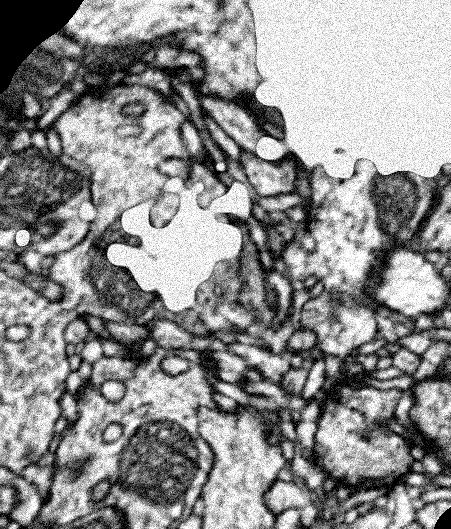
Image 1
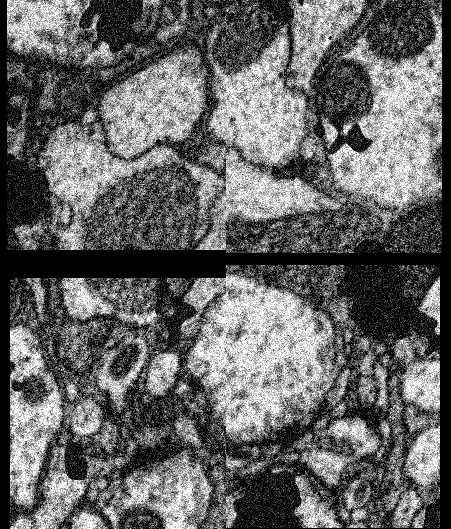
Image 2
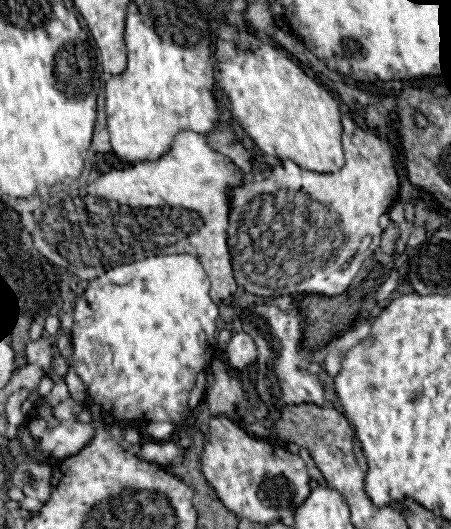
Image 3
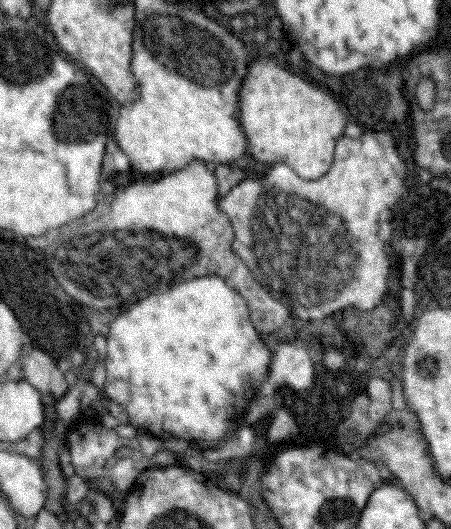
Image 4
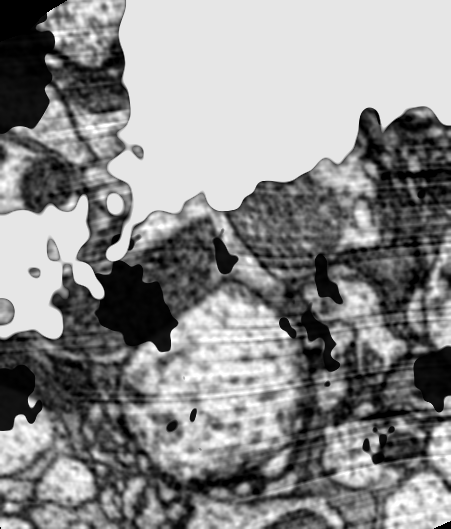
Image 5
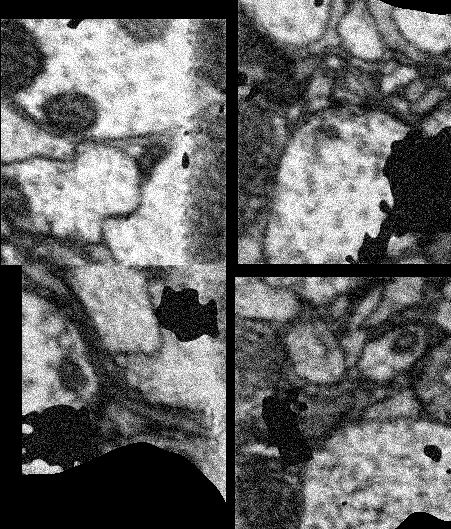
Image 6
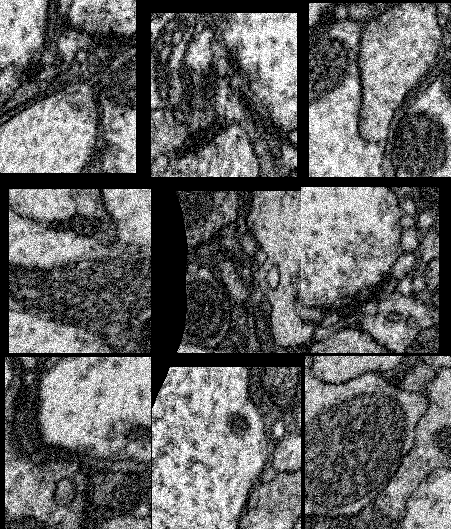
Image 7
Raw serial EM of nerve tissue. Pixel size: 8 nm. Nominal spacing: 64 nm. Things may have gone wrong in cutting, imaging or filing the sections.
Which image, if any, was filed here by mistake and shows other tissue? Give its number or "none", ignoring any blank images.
1

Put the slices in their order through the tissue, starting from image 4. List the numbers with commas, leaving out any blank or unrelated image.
4, 2, 7, 3, 5, 6

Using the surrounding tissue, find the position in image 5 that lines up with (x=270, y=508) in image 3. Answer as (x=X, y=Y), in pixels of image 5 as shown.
(x=395, y=466)

